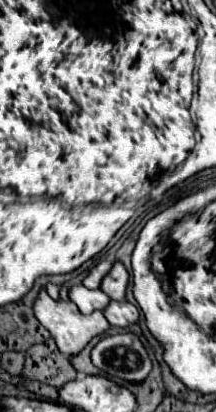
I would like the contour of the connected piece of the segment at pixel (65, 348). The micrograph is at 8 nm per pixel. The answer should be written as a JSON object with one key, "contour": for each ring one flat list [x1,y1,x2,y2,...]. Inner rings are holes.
{"contour":[[45,290,39,294,37,302,35,302,35,316,37,320,51,332,51,336,55,338,59,350,65,356,77,356,95,336,105,334,111,324,107,324,107,318,103,316,103,312,91,312,91,314,83,314,79,312,79,306,73,302,55,302]]}

